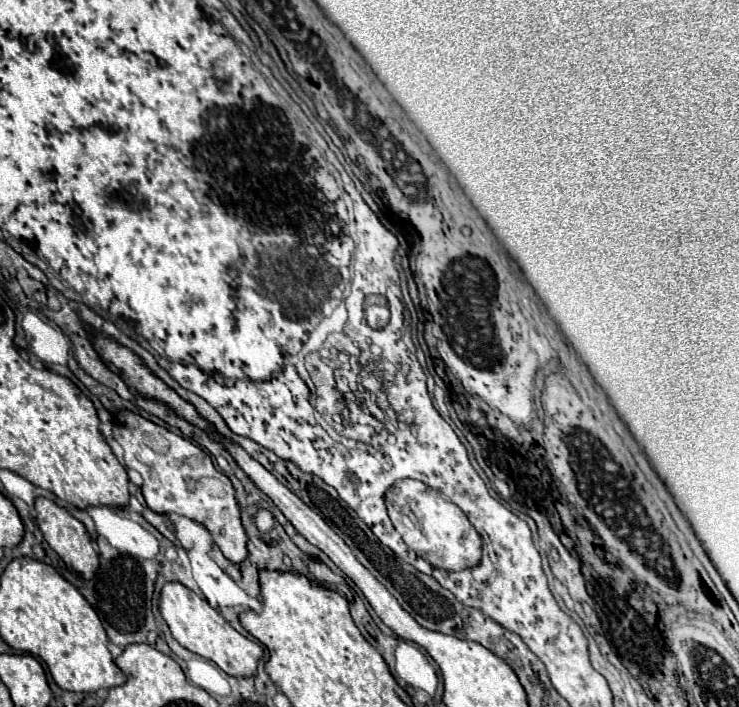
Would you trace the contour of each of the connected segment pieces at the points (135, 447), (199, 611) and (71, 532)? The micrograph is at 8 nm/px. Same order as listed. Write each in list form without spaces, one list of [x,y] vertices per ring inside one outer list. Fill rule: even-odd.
[[[121,411],[113,417],[113,435],[125,451],[125,467],[141,473],[141,491],[153,511],[177,513],[199,521],[209,529],[213,541],[229,561],[241,563],[243,559],[247,559],[249,537],[241,527],[239,505],[233,497],[235,489],[231,481],[213,467],[211,457],[201,447],[131,411]]]
[[[167,583],[161,591],[161,615],[167,621],[171,635],[179,641],[185,649],[201,655],[207,661],[213,661],[219,669],[223,669],[231,677],[253,677],[259,659],[263,657],[263,647],[241,633],[237,633],[219,611],[215,611],[207,601],[203,601],[197,593],[187,589],[181,583]]]
[[[47,497],[35,499],[35,511],[37,511],[37,525],[39,525],[45,541],[51,545],[51,549],[55,549],[59,553],[59,557],[65,561],[67,569],[79,573],[85,579],[95,577],[95,573],[99,569],[99,555],[91,545],[91,537],[89,537],[85,525]]]

